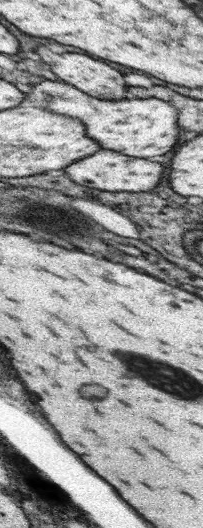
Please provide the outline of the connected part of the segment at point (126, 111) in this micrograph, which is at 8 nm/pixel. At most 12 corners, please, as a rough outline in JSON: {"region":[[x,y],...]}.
{"region":[[39,79],[27,99],[83,121],[103,149],[131,157],[177,145],[177,109],[161,99],[101,101]]}

